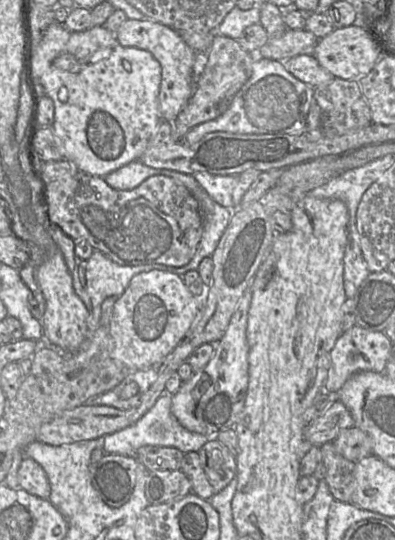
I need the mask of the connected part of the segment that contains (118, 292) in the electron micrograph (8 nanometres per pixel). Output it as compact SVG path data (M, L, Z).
M99 250L93 251L86 265L86 290L92 302L91 332L100 326L101 305L110 297L120 297L131 279L142 272L151 270L169 271L166 265L143 265L136 269L114 268L115 262Z

